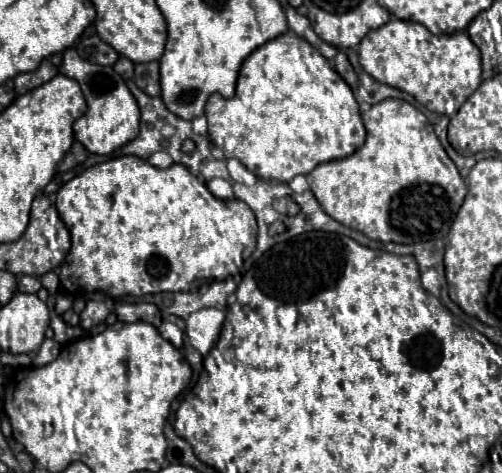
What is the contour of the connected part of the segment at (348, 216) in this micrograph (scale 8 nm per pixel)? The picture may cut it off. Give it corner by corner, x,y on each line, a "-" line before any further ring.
385,99
363,113
367,139
353,155
317,165
307,181
327,215
377,241
443,239
467,195
467,185
441,147
427,117
403,99

